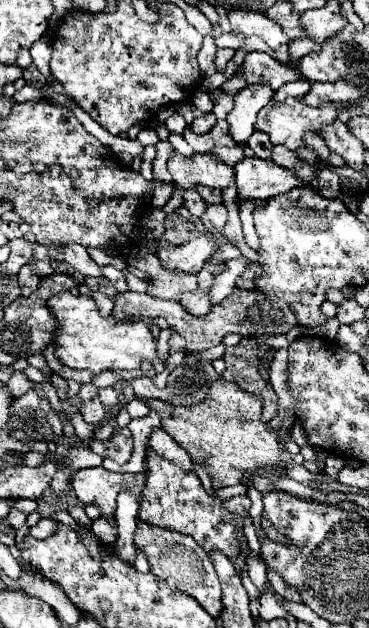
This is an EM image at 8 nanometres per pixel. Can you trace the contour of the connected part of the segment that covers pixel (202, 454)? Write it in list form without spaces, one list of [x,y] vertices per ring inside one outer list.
[[[223,379],[214,381],[208,397],[198,405],[174,407],[160,399],[146,399],[146,405],[160,415],[162,429],[172,435],[194,461],[206,467],[214,489],[248,483],[246,473],[256,473],[260,467],[272,467],[280,461],[276,433],[260,421],[262,403],[234,383]]]

